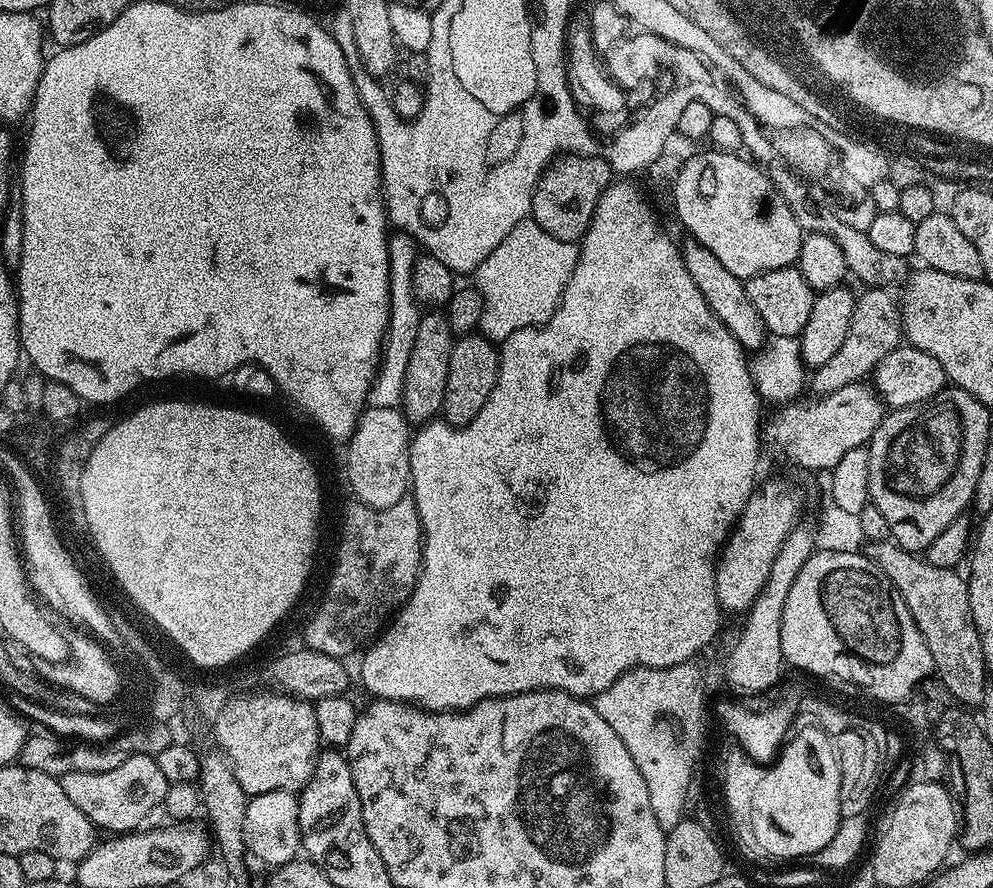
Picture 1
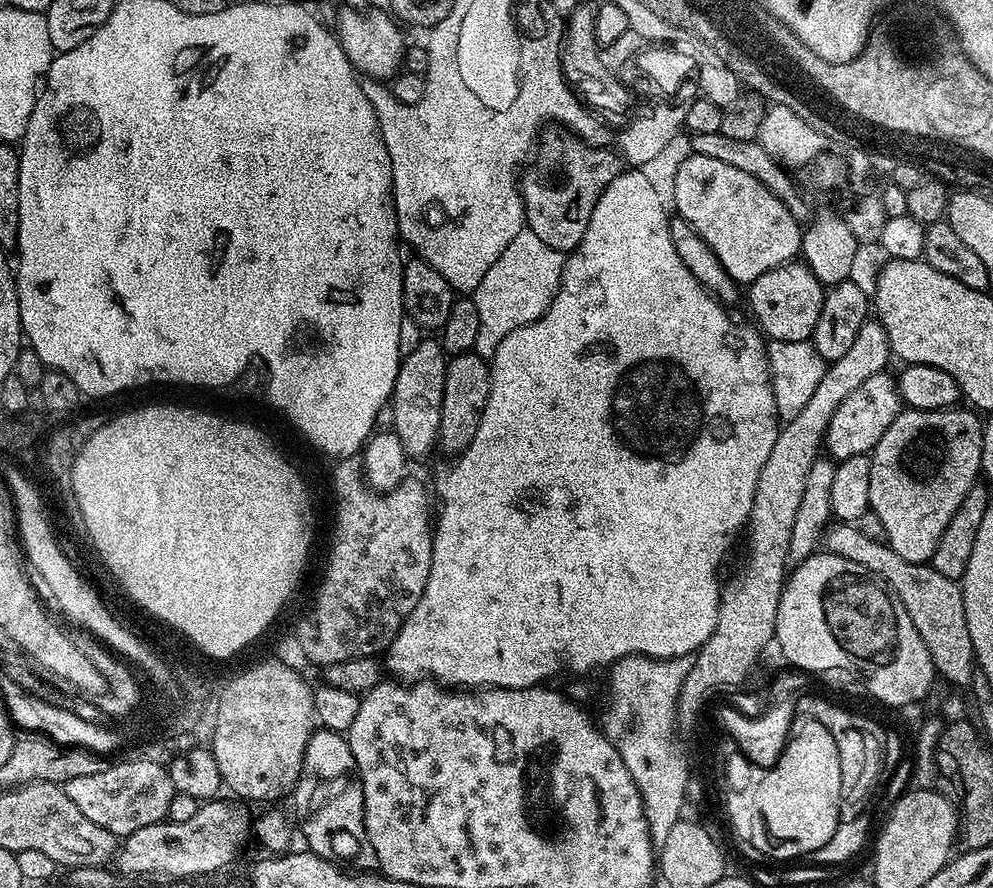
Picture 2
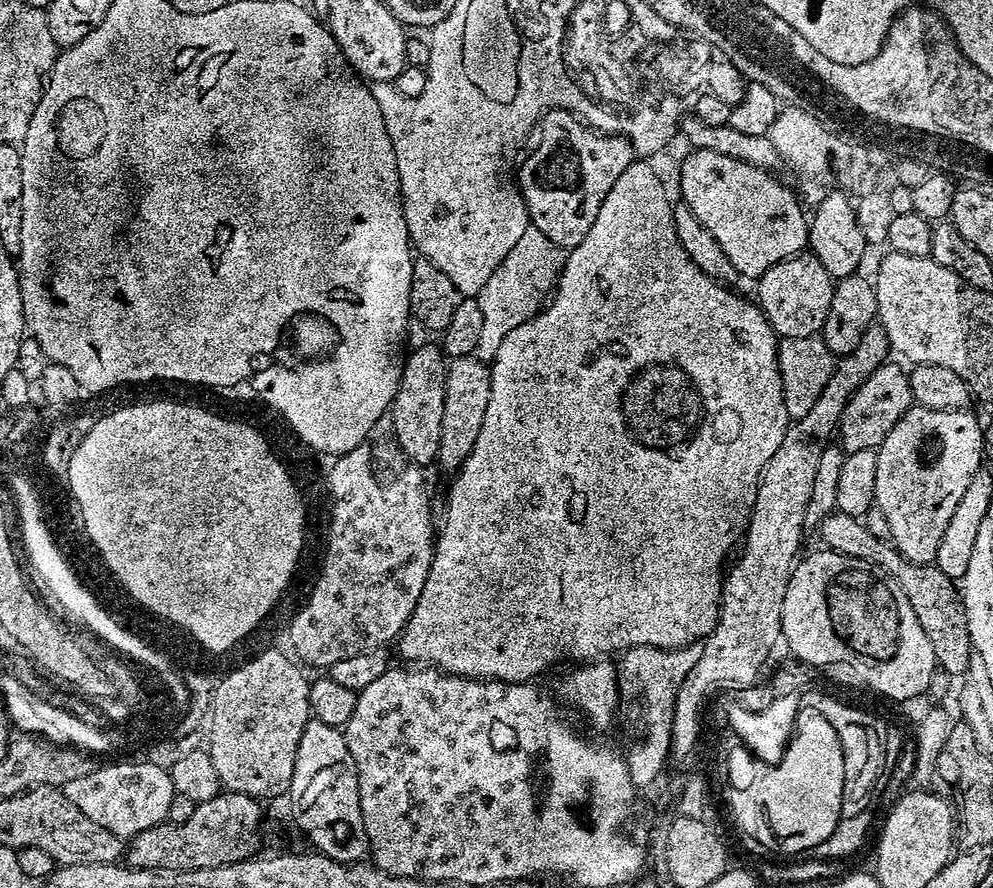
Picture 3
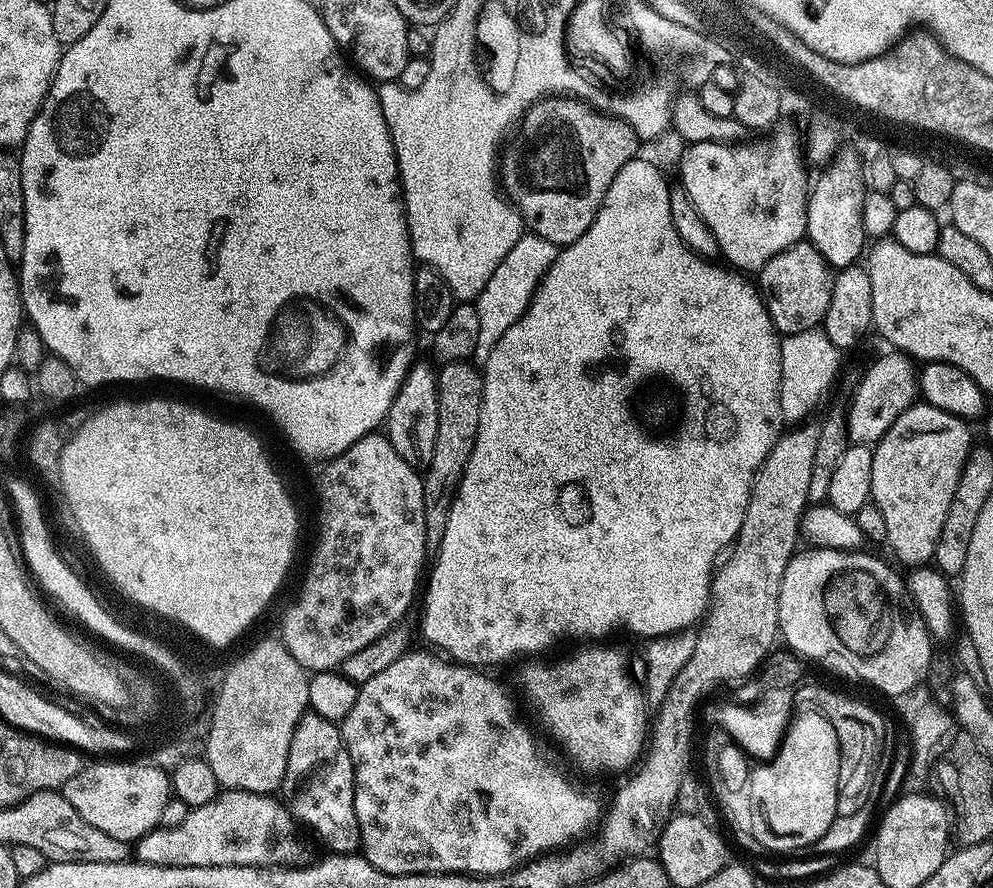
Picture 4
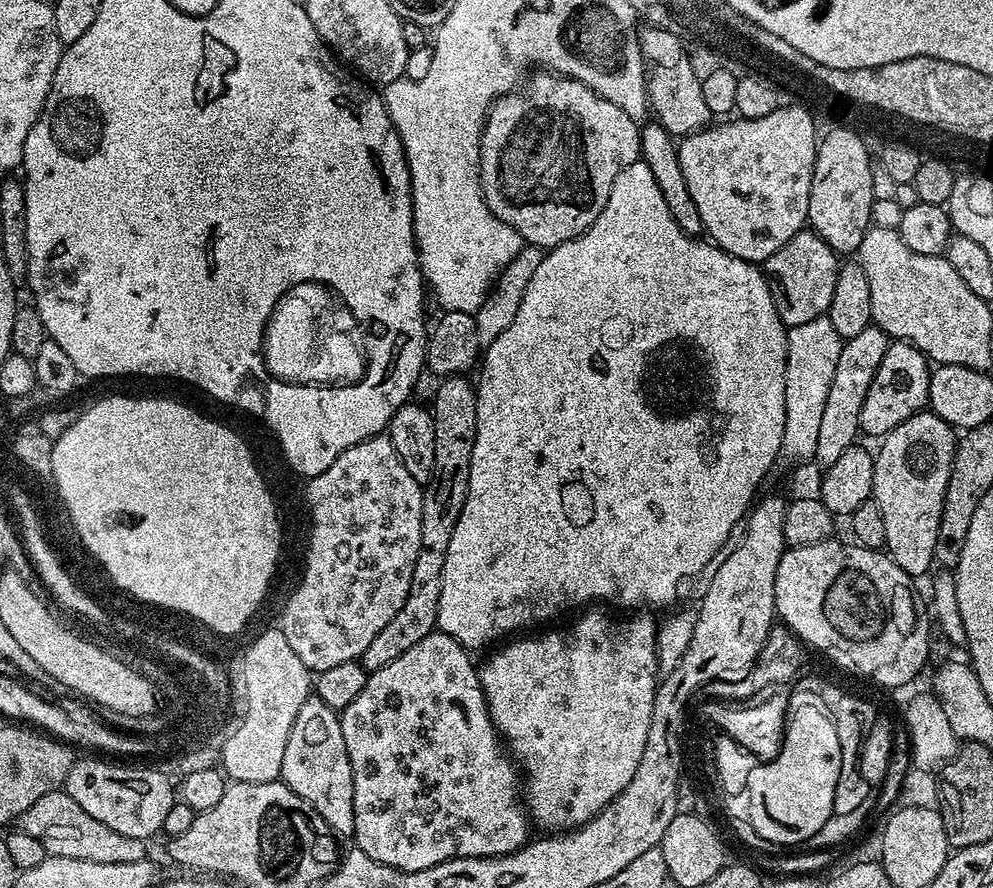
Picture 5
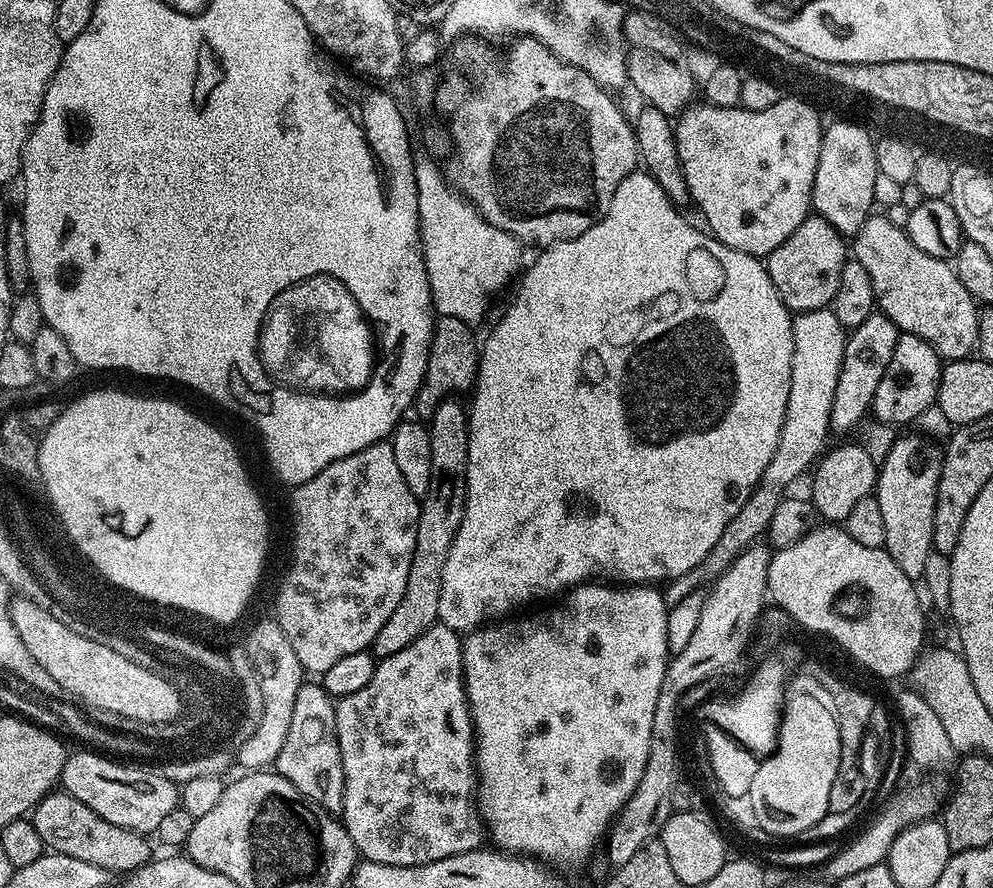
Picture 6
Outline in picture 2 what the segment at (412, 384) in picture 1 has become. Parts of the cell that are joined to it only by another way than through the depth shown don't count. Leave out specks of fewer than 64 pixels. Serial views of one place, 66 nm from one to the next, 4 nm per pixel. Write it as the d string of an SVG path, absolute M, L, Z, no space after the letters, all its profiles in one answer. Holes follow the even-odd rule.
M423 337L402 357L390 399L392 430L399 436L403 450L411 459L426 455L437 443L441 424L442 394L448 356L439 339Z

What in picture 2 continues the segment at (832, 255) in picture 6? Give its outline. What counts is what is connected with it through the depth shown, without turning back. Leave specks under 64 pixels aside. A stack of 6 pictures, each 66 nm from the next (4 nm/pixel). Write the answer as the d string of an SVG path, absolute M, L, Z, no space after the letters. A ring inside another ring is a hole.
M803 262L779 264L777 268L766 270L746 288L746 304L756 315L759 331L774 340L811 341L814 326L818 324L818 314L822 312L825 285Z

